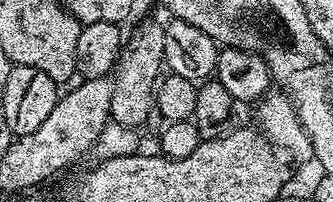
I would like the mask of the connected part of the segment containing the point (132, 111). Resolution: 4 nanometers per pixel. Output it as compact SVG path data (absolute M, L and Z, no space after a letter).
M147 22L135 35L130 35L113 74L115 92L111 101L111 119L119 125L139 128L139 125L153 114L155 88L165 70L163 53L165 36L160 23Z

